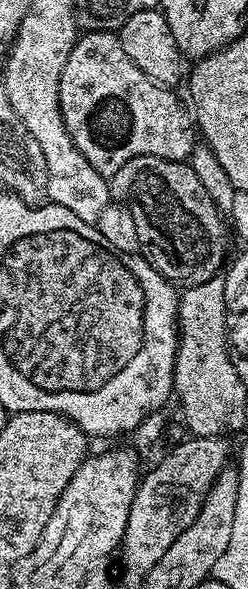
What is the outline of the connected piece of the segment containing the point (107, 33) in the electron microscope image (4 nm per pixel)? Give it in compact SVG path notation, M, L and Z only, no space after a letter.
M89 30L76 37L73 52L69 52L69 60L65 60L65 68L61 71L61 84L59 85L59 103L61 104L61 116L65 120L65 128L69 130L69 136L73 140L73 144L77 144L81 156L85 156L85 160L89 160L89 164L93 164L93 168L97 168L97 172L104 176L116 174L126 162L137 156L157 156L174 162L187 162L190 159L191 151L197 145L197 130L193 125L192 115L189 113L185 102L185 107L183 107L182 100L175 94L178 93L174 89L149 80L149 76L145 76L145 72L141 72L141 68L137 68L137 64L133 64L133 60L129 60L125 48L121 48L118 33L110 30Z

